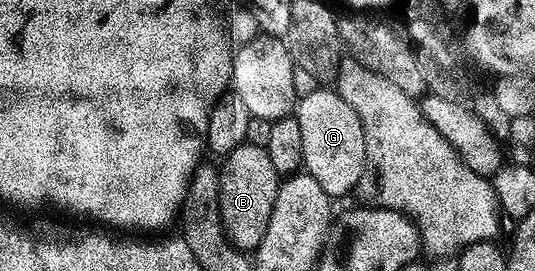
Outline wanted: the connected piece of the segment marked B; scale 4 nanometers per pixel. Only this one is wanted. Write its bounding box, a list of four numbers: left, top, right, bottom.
[218,144,281,251]

